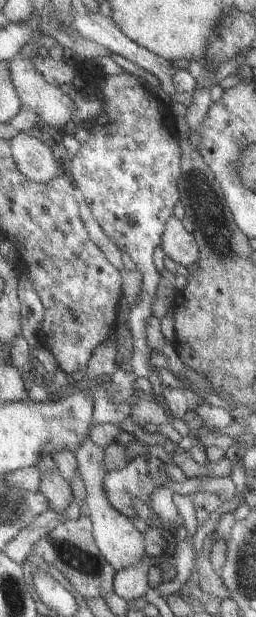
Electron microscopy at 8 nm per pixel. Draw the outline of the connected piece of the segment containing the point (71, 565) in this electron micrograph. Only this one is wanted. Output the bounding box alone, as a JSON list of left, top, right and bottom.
[32,513,117,599]

